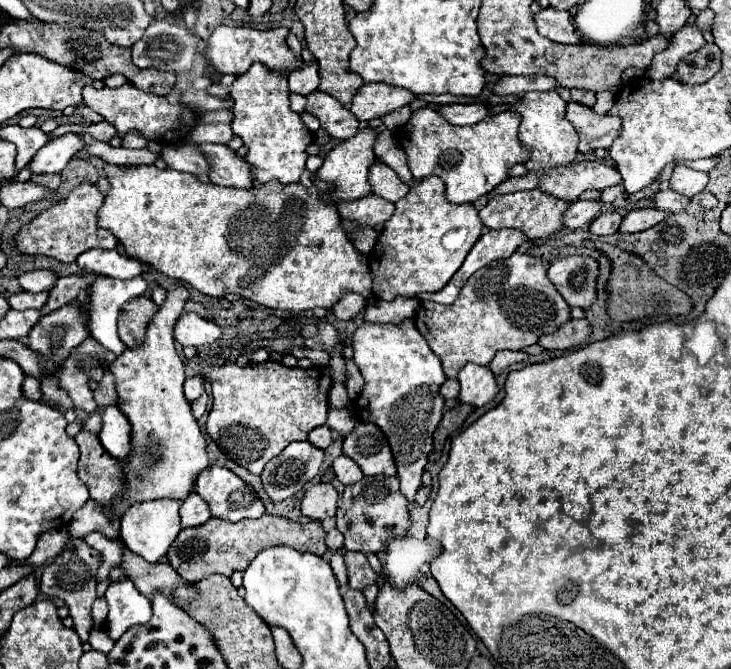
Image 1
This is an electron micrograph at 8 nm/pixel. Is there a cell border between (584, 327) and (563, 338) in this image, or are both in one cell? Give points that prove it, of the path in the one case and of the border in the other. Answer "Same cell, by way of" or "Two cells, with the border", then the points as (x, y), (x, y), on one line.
Same cell, by way of (568, 340)

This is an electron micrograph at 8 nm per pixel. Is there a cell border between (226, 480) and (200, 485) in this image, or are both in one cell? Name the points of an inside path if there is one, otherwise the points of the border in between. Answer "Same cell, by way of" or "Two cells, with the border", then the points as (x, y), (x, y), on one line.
Same cell, by way of (212, 482)

